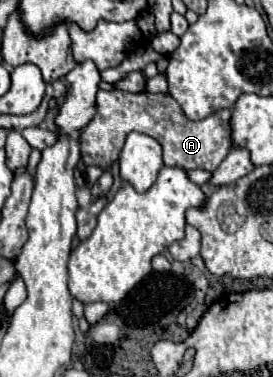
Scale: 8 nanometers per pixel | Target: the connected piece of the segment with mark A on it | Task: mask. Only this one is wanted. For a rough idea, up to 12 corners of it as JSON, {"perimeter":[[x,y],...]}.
{"perimeter":[[99,90],[81,134],[107,170],[131,130],[165,166],[213,172],[231,150],[225,110],[189,120],[169,94]]}

